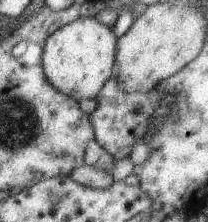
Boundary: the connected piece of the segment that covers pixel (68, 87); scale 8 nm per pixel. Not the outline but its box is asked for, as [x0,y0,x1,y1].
[42,18,118,100]

